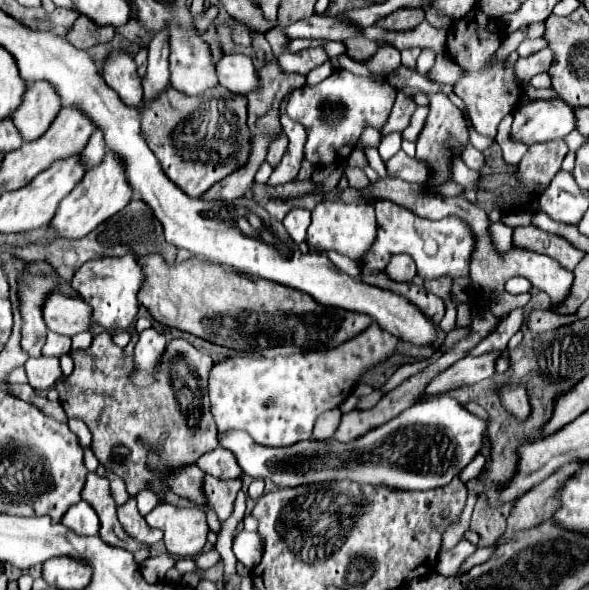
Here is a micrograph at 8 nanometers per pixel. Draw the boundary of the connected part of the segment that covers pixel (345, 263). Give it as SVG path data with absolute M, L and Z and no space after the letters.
M326 251L326 257L328 257L340 271L344 271L344 273L348 273L348 275L352 275L352 277L358 277L358 275L360 275L360 265L358 265L356 261L352 261L352 259L336 253L336 251Z

